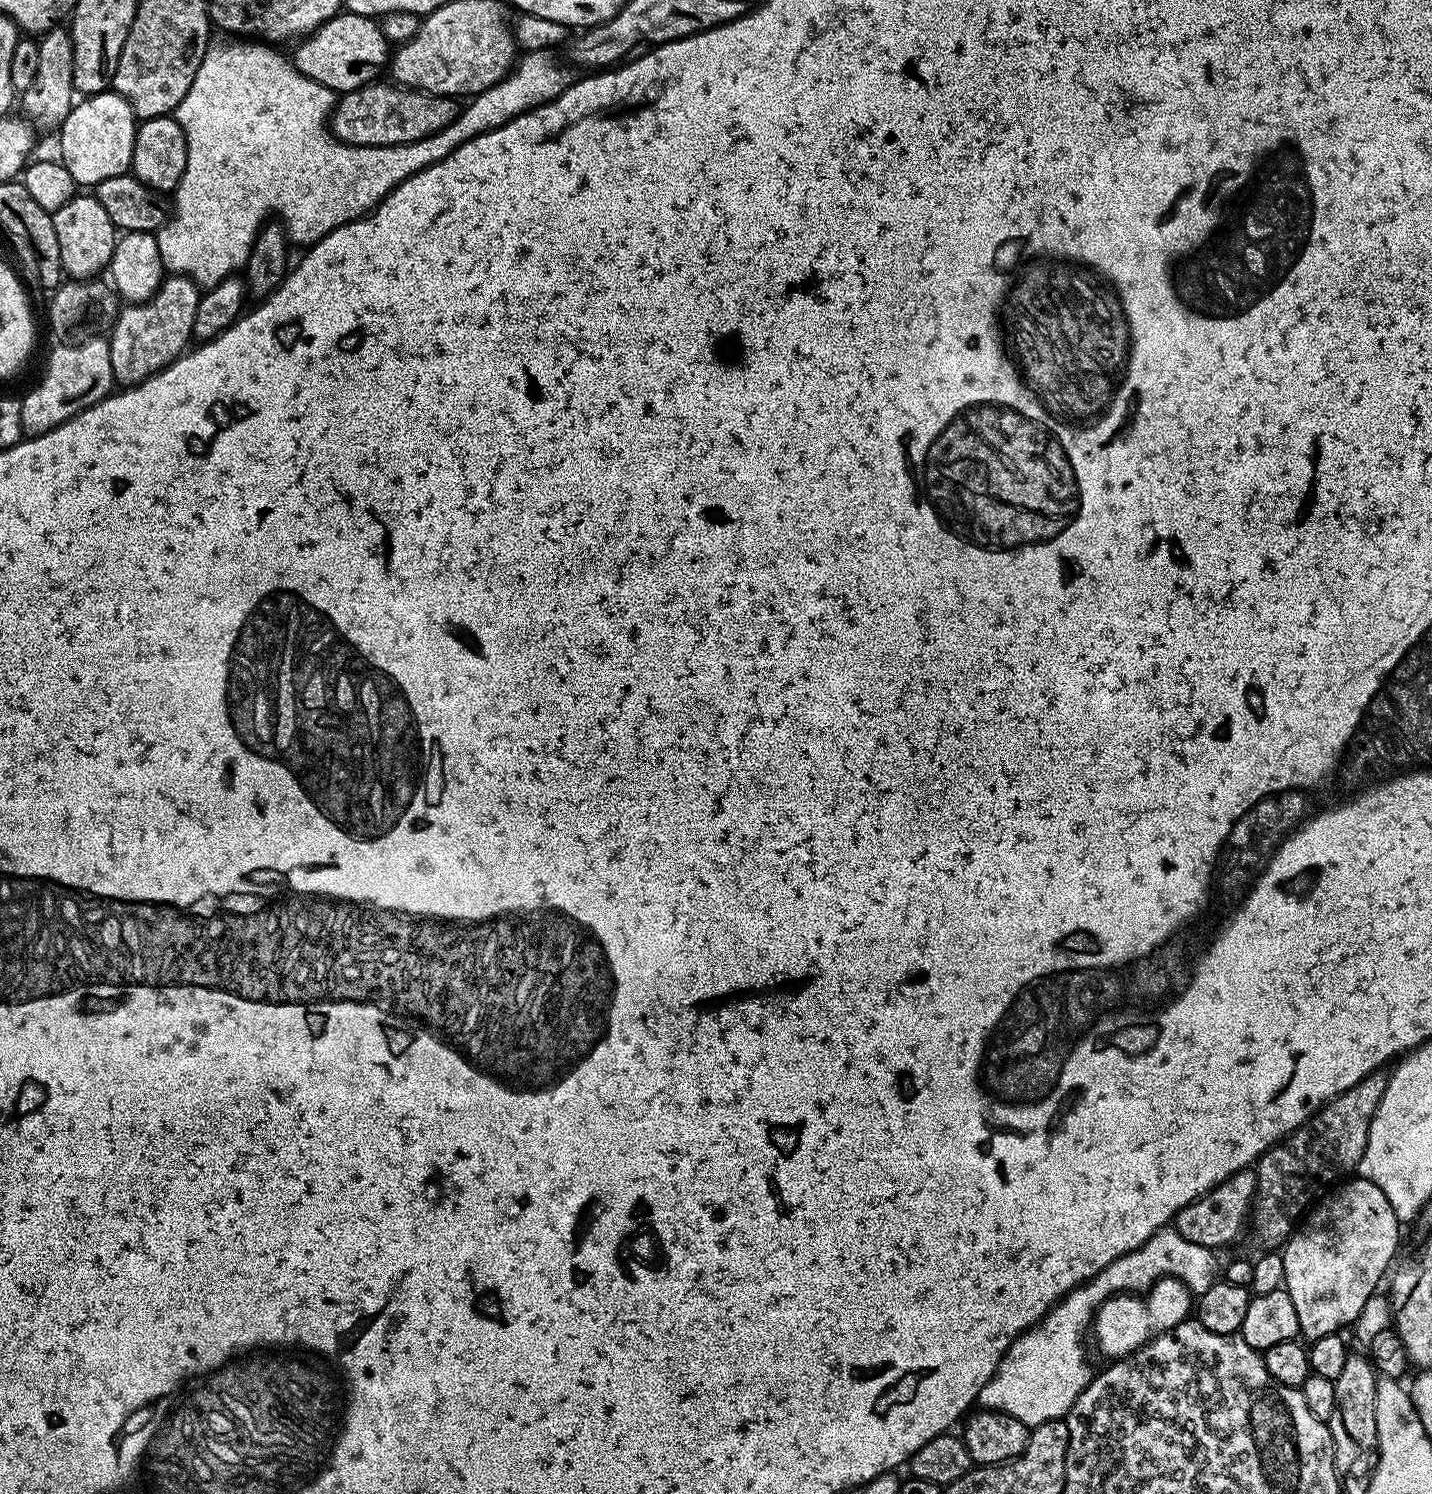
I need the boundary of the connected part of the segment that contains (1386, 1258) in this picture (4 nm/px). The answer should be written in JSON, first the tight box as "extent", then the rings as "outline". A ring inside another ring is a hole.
{"extent":[1282,1179,1402,1342],"outline":[[[1352,1179],[1344,1182],[1349,1184],[1342,1185],[1337,1192],[1329,1191],[1323,1197],[1324,1204],[1317,1203],[1307,1213],[1308,1225],[1305,1228],[1297,1227],[1282,1248],[1283,1289],[1290,1294],[1294,1311],[1298,1313],[1300,1336],[1308,1342],[1326,1338],[1326,1334],[1337,1334],[1344,1330],[1340,1328],[1346,1327],[1347,1324],[1348,1327],[1355,1325],[1356,1319],[1362,1314],[1362,1306],[1366,1306],[1366,1298],[1377,1292],[1381,1287],[1380,1279],[1383,1278],[1384,1271],[1386,1276],[1393,1267],[1392,1259],[1395,1258],[1396,1247],[1400,1244],[1402,1221],[1394,1214],[1394,1206],[1386,1202],[1386,1194],[1382,1194],[1382,1190],[1374,1186],[1374,1182]]]}

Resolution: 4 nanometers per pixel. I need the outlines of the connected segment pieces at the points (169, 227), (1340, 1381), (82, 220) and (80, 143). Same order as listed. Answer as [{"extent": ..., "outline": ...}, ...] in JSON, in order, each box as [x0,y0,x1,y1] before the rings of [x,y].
[{"extent":[154,38,570,290],"outline":[[[232,38],[229,40],[232,40],[229,42],[229,44],[216,44],[216,42],[209,43],[208,49],[206,50],[206,54],[202,58],[202,66],[198,66],[198,74],[194,74],[194,82],[190,82],[190,90],[186,90],[186,98],[182,98],[182,102],[178,102],[178,106],[176,107],[174,113],[176,121],[180,126],[182,126],[182,130],[186,134],[186,170],[182,174],[182,178],[178,182],[178,186],[176,187],[176,191],[174,193],[174,199],[176,199],[176,204],[174,200],[174,211],[171,213],[170,218],[165,220],[164,226],[162,228],[157,228],[154,233],[156,241],[158,242],[158,254],[162,254],[162,262],[164,263],[165,269],[167,269],[167,271],[172,274],[190,277],[195,284],[200,285],[201,289],[204,290],[213,288],[214,286],[218,286],[218,282],[222,282],[224,279],[227,278],[227,276],[239,273],[241,269],[243,269],[245,265],[247,265],[248,259],[250,258],[250,254],[252,253],[252,247],[254,246],[254,242],[256,241],[256,235],[260,233],[261,228],[264,227],[266,221],[269,219],[269,217],[271,217],[268,216],[271,214],[271,212],[276,215],[273,217],[278,218],[279,223],[283,224],[287,239],[291,241],[293,245],[295,245],[294,243],[304,244],[303,246],[311,246],[313,244],[317,244],[323,236],[328,236],[338,226],[342,226],[343,224],[349,224],[352,220],[359,220],[361,216],[371,212],[372,209],[375,208],[376,205],[379,204],[385,196],[389,196],[390,193],[393,192],[395,188],[401,184],[401,182],[403,182],[403,180],[405,180],[406,178],[410,178],[411,176],[413,176],[413,174],[415,174],[415,172],[421,172],[422,169],[428,168],[434,162],[438,162],[442,158],[446,158],[446,154],[450,154],[453,150],[455,150],[455,148],[457,148],[458,146],[462,146],[462,142],[466,142],[470,138],[474,138],[475,136],[477,136],[478,134],[482,134],[483,132],[489,132],[490,130],[494,130],[498,126],[502,126],[506,122],[510,122],[514,118],[518,118],[523,112],[528,112],[532,108],[538,107],[538,105],[540,104],[545,104],[546,102],[550,102],[551,100],[557,100],[558,97],[560,97],[561,94],[566,91],[570,83],[570,77],[568,77],[567,72],[567,70],[569,71],[569,69],[565,67],[563,63],[561,63],[562,65],[560,65],[559,62],[556,61],[554,57],[552,57],[553,53],[551,51],[524,52],[523,55],[521,55],[519,59],[517,59],[516,63],[512,65],[512,71],[508,73],[508,76],[507,78],[505,78],[505,80],[500,80],[494,86],[490,86],[489,88],[487,88],[484,92],[479,92],[478,95],[471,99],[471,102],[469,104],[472,105],[470,105],[469,108],[465,110],[465,112],[463,109],[463,111],[461,111],[459,115],[457,115],[456,121],[454,121],[454,123],[452,123],[450,126],[446,126],[445,128],[443,128],[443,130],[441,130],[440,132],[436,132],[433,136],[426,137],[425,140],[418,140],[415,144],[395,144],[394,146],[382,146],[381,148],[360,148],[359,146],[357,146],[357,144],[347,144],[346,142],[342,142],[340,139],[338,139],[338,137],[332,135],[331,131],[329,131],[329,129],[326,127],[332,115],[332,110],[336,106],[336,101],[338,99],[337,93],[331,92],[331,90],[329,90],[329,88],[327,88],[326,86],[322,86],[322,82],[316,82],[314,78],[308,78],[306,74],[297,70],[295,63],[293,63],[293,61],[289,59],[289,57],[287,60],[287,58],[284,57],[282,53],[275,52],[275,50],[272,49],[275,47],[269,46],[267,43],[246,42],[250,44],[243,44],[243,42],[240,41],[243,39],[240,38]]]},{"extent":[1326,1354,1378,1474],"outline":[[[1349,1354],[1342,1374],[1334,1380],[1334,1414],[1326,1421],[1334,1442],[1334,1462],[1341,1474],[1352,1472],[1373,1459],[1378,1438],[1378,1372],[1367,1355]]]},{"extent":[52,194,118,280],"outline":[[[78,194],[66,206],[59,208],[57,212],[52,213],[54,222],[54,234],[58,234],[58,250],[60,251],[60,267],[73,280],[87,280],[101,275],[100,271],[107,269],[112,262],[114,246],[118,239],[118,229],[114,222],[110,222],[110,214],[106,214],[102,202],[98,202],[95,195]]]},{"extent":[58,90,138,186],"outline":[[[115,90],[93,92],[81,100],[84,100],[81,104],[80,101],[73,103],[68,119],[59,126],[58,159],[70,170],[70,178],[78,186],[95,186],[106,178],[125,175],[131,169],[138,117],[127,98]]]}]

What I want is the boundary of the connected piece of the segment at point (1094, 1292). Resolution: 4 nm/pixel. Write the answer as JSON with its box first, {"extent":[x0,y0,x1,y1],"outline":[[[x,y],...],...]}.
{"extent":[979,1227,1222,1430],"outline":[[[1175,1227],[1159,1228],[1142,1246],[1130,1250],[1130,1254],[1122,1254],[1122,1258],[1110,1262],[1095,1278],[1068,1292],[1037,1324],[1016,1337],[1004,1351],[990,1382],[982,1386],[979,1407],[1010,1414],[1010,1418],[1018,1418],[1029,1430],[1051,1420],[1065,1419],[1078,1394],[1082,1394],[1094,1375],[1094,1368],[1088,1365],[1084,1339],[1089,1339],[1092,1320],[1102,1302],[1121,1294],[1143,1294],[1167,1276],[1181,1280],[1193,1297],[1198,1298],[1218,1282],[1222,1264],[1216,1261],[1216,1256],[1211,1248],[1186,1242]]]}

